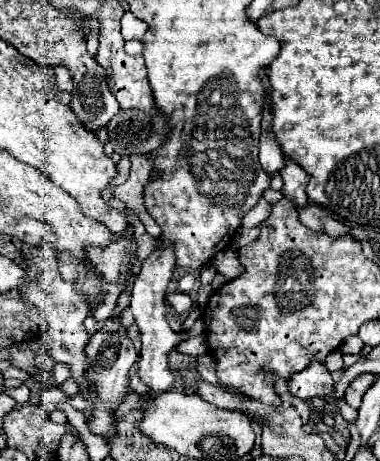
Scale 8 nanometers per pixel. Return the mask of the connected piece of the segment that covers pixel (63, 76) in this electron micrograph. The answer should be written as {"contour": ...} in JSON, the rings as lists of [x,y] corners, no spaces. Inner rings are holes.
{"contour":[[[55,67],[53,75],[55,75],[55,91],[57,93],[71,93],[73,81],[71,81],[69,71],[65,67]]]}

